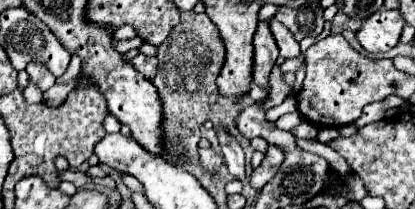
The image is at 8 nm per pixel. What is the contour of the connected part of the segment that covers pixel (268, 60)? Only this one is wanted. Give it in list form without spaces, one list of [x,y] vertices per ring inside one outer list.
[[[258,22],[258,30],[254,34],[254,70],[252,70],[252,82],[260,88],[270,90],[270,72],[278,58],[278,46],[272,38],[272,32],[268,30],[266,22]]]

